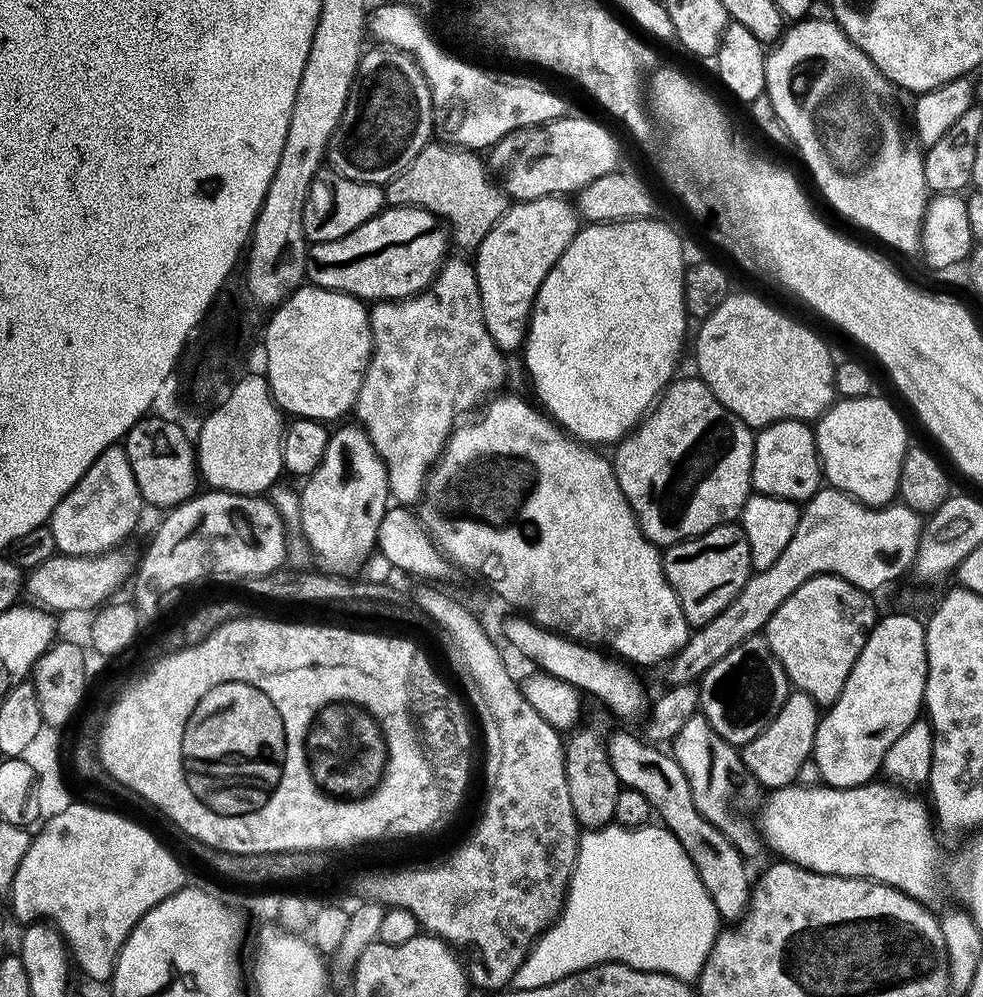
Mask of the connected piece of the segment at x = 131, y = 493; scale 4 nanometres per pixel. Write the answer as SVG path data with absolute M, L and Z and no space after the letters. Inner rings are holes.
M122 446L102 450L98 458L78 478L78 482L58 502L52 511L50 527L54 534L57 553L65 556L103 556L121 547L120 544L136 528L140 520L142 501L138 482L134 482L134 470L130 470L130 458Z

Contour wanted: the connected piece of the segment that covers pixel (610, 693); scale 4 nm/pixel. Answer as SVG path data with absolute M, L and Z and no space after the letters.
M516 614L513 620L505 622L504 636L526 659L533 660L540 667L537 669L541 673L558 678L567 684L573 684L587 695L589 692L590 695L597 696L614 715L636 716L643 708L643 712L645 711L644 688L627 663L583 642L549 632L547 628L540 627L530 618L520 614Z

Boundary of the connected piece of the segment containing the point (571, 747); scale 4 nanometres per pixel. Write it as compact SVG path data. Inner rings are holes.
M580 726L567 737L564 744L564 761L566 762L566 786L570 786L570 806L574 806L574 818L581 829L595 830L606 828L613 823L615 818L615 807L618 796L622 789L618 774L614 774L614 766L608 757L608 746L605 733L600 733L596 728L584 728Z

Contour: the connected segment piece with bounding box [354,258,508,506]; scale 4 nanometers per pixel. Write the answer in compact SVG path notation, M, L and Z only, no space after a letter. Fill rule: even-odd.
M445 259L444 265L440 268L439 274L434 278L434 282L424 292L416 292L409 300L384 300L381 304L371 305L368 321L372 331L372 357L368 363L368 369L364 375L362 386L358 390L358 398L354 409L354 416L357 416L359 427L364 429L364 433L370 438L380 461L386 466L388 475L388 491L391 499L397 505L412 506L421 499L424 493L424 482L428 479L429 472L432 471L433 464L440 459L444 453L444 447L448 445L448 438L452 434L452 429L457 427L459 418L463 412L468 412L471 408L479 409L489 398L497 395L504 384L504 379L508 376L508 368L504 365L505 353L500 351L500 347L490 336L490 330L486 330L486 322L482 318L482 298L478 294L478 278L476 269L471 263L464 260Z

